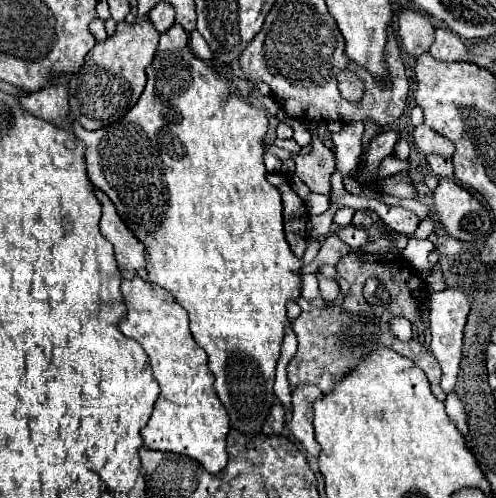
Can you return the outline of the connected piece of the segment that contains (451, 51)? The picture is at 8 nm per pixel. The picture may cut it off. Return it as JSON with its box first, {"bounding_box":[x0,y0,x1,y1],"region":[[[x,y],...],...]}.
{"bounding_box":[429,28,473,60],"region":[[[439,28],[435,32],[435,42],[429,50],[437,60],[473,60],[473,56],[467,52],[465,44],[461,42],[461,38],[457,34],[453,34],[451,30]]]}

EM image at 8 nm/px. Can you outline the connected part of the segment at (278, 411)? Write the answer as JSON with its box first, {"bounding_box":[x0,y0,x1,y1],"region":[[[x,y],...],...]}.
{"bounding_box":[263,400,285,436],"region":[[[275,400],[275,404],[271,406],[271,412],[269,412],[269,416],[267,416],[267,420],[265,420],[265,424],[263,424],[263,432],[269,436],[269,434],[281,434],[281,430],[283,430],[283,424],[285,424],[285,412],[283,412],[283,408],[281,408],[281,404]]]}

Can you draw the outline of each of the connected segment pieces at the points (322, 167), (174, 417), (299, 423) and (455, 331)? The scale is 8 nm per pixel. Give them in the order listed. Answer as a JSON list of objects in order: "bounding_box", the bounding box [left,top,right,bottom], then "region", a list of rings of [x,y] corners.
[{"bounding_box":[293,122,335,198],"region":[[[310,122],[306,127],[312,135],[313,152],[305,156],[293,156],[297,164],[295,174],[307,184],[311,192],[325,194],[327,198],[331,198],[329,176],[335,172],[335,154],[318,138],[317,123]]]},{"bounding_box":[119,278,229,474],"region":[[[135,278],[121,286],[127,314],[119,322],[119,330],[137,340],[153,366],[153,376],[161,388],[153,414],[147,426],[141,430],[145,446],[149,450],[177,452],[197,460],[209,474],[217,474],[227,464],[227,434],[229,416],[213,388],[213,374],[207,366],[207,354],[197,346],[189,332],[189,320],[185,310],[159,286]]]},{"bounding_box":[287,386,321,456],"region":[[[297,386],[297,390],[293,390],[293,416],[287,424],[289,432],[313,456],[319,456],[319,444],[313,432],[313,402],[319,396],[321,390],[317,390],[317,386]]]},{"bounding_box":[429,286,471,392],"region":[[[455,286],[455,288],[447,288],[443,292],[435,292],[431,294],[431,300],[429,300],[429,306],[431,306],[431,334],[433,334],[433,342],[431,342],[431,350],[441,370],[443,370],[443,376],[441,376],[441,388],[445,392],[451,392],[453,386],[455,386],[455,380],[457,380],[457,374],[459,374],[459,362],[461,362],[461,344],[463,344],[463,326],[467,322],[467,314],[471,310],[471,304],[469,304],[469,298],[465,294],[463,288]]]}]

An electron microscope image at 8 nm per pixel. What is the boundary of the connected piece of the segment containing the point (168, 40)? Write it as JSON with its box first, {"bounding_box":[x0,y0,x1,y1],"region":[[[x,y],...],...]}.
{"bounding_box":[159,24,189,50],"region":[[[173,24],[165,34],[161,34],[161,40],[159,40],[159,50],[179,50],[183,46],[187,46],[189,42],[189,34],[183,30],[181,24]]]}

